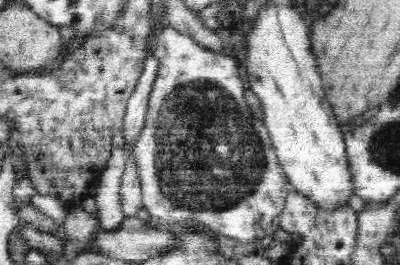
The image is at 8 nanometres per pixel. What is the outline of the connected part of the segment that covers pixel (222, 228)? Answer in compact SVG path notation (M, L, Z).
M167 24L158 33L156 37L155 51L152 55L157 58L157 75L151 85L151 93L147 97L147 113L145 115L144 125L139 132L139 137L135 140L131 151L131 159L135 160L137 174L139 174L139 186L141 186L141 197L143 209L146 209L151 215L153 221L160 223L185 223L185 221L197 221L207 230L214 231L217 234L231 237L238 243L256 243L263 237L273 236L280 227L280 215L285 207L290 183L283 174L278 162L275 148L271 138L268 136L268 129L261 121L254 117L246 104L246 89L243 79L239 77L239 68L233 56L221 54L220 51L207 49L191 37L189 33L183 33L182 30L175 29Z

